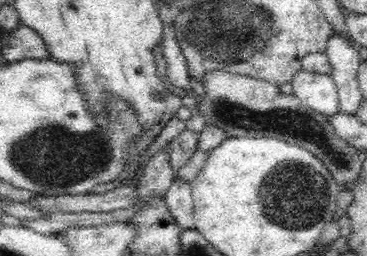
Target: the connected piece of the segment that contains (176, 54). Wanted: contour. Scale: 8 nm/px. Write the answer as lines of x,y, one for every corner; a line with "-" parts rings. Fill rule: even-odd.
163,26
161,38
160,46
167,60
167,75
169,76
170,82
176,85
176,87
191,88
186,79
189,73
188,62
186,62
184,53
177,41
174,28

